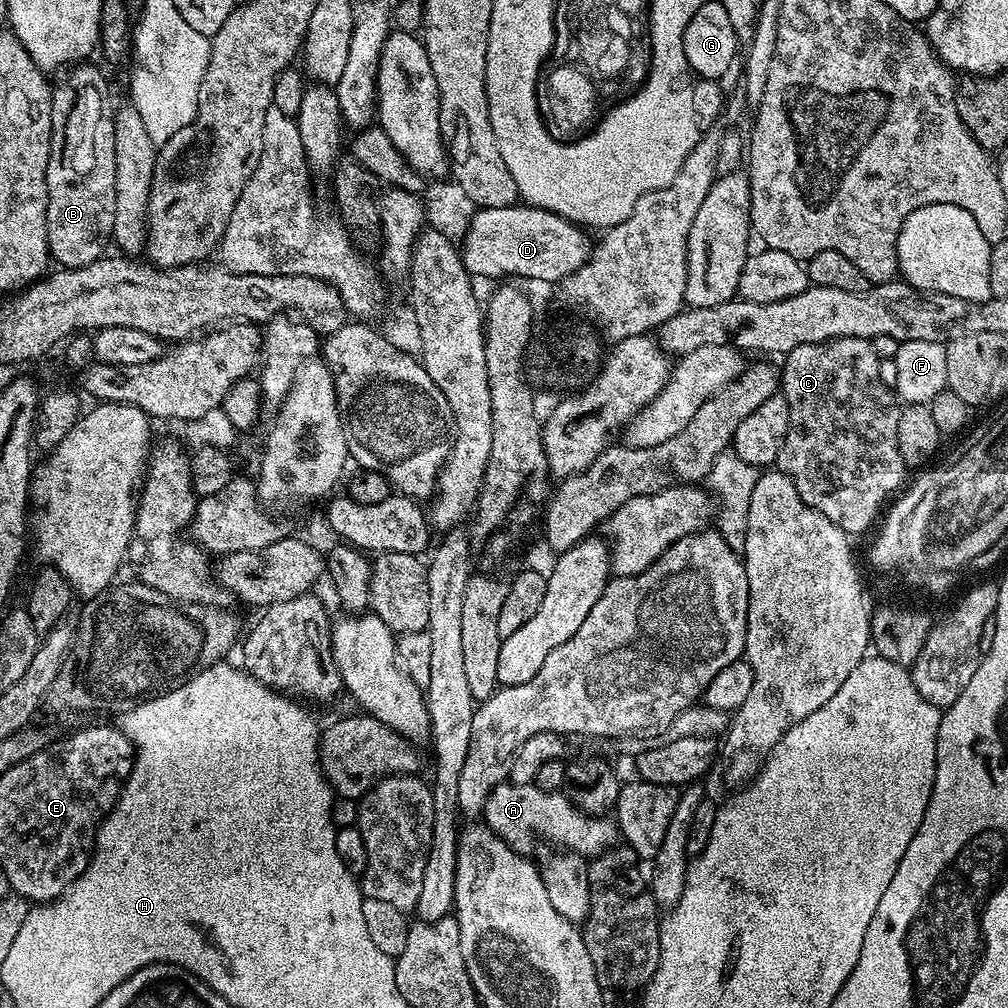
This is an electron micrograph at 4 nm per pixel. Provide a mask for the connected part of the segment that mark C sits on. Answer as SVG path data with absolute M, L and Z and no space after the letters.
M839 336L833 340L823 340L817 344L803 344L792 349L783 357L784 366L782 365L782 394L788 403L790 410L790 422L786 430L786 438L782 442L782 450L778 450L774 461L775 467L781 472L785 472L794 482L802 502L814 510L818 510L834 526L838 526L842 531L849 534L855 532L864 532L876 520L876 515L880 512L880 507L884 504L884 499L899 486L904 480L906 465L898 450L898 418L900 417L897 405L887 404L884 400L879 400L876 395L882 391L882 383L879 378L880 359L872 352L871 340L863 340L857 336Z

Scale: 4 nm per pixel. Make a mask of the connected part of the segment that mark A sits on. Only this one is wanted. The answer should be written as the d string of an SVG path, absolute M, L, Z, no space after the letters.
M505 782L494 786L484 803L482 820L497 836L521 854L531 853L532 832L549 836L554 843L565 844L563 847L569 853L585 858L595 857L609 846L615 845L618 840L618 829L611 819L581 814L563 791L544 792L535 783Z

